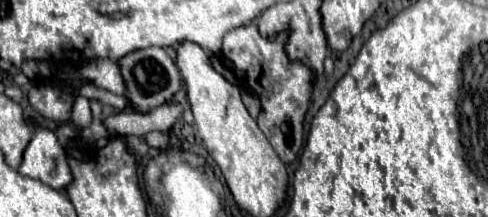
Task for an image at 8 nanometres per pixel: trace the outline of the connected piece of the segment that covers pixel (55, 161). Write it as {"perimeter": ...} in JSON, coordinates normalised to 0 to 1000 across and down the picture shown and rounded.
{"perimeter":[[[102,590],[70,599],[37,793],[74,820],[115,876],[135,866],[152,829],[139,765],[135,691],[123,673],[115,608]]]}

